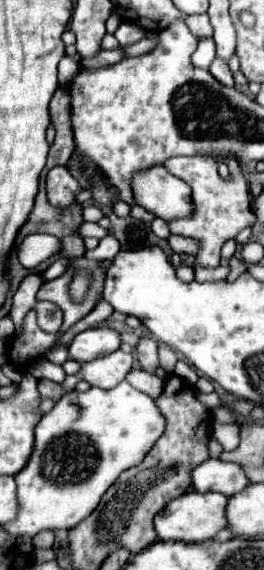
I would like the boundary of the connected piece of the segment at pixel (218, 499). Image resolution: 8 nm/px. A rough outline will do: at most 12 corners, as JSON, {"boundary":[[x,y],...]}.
{"boundary":[[188,491],[154,519],[160,539],[208,541],[228,497]]}

